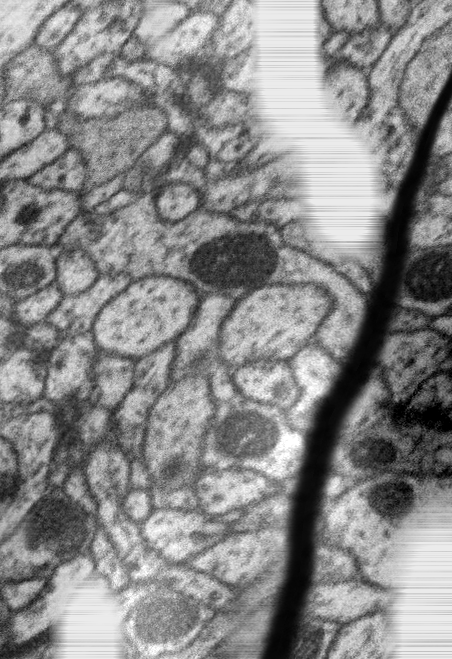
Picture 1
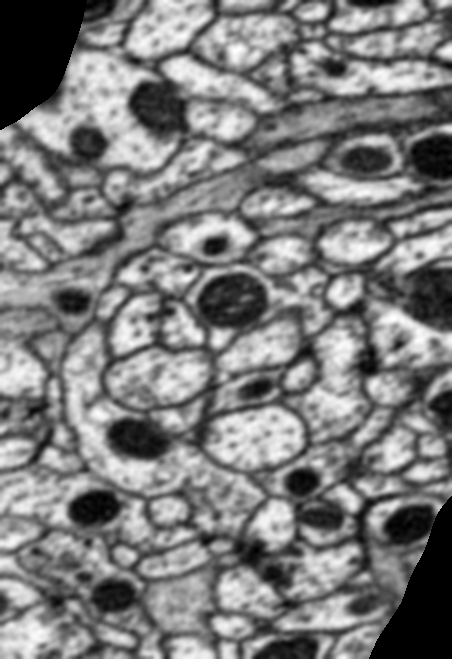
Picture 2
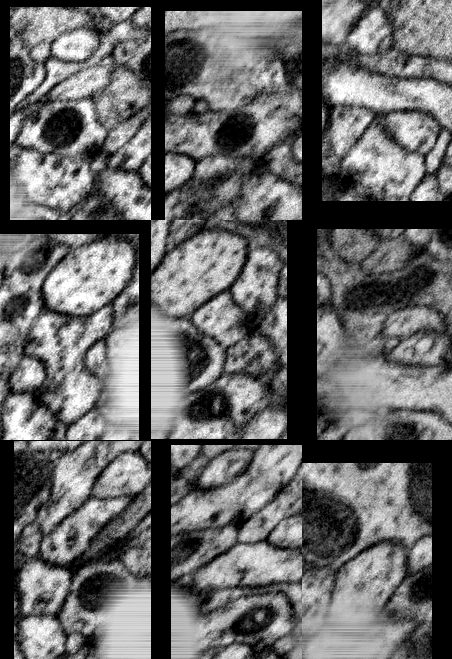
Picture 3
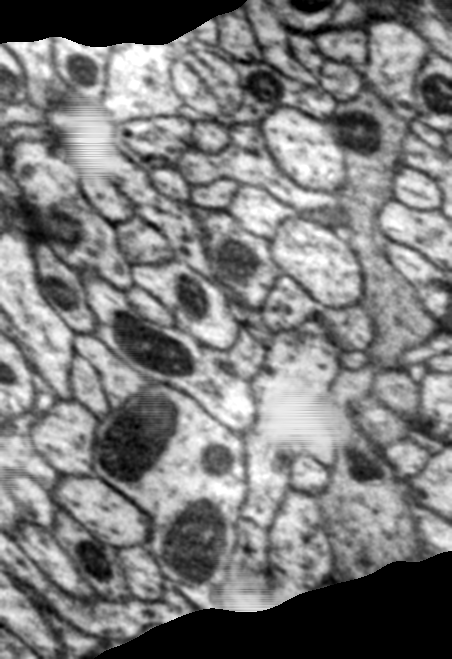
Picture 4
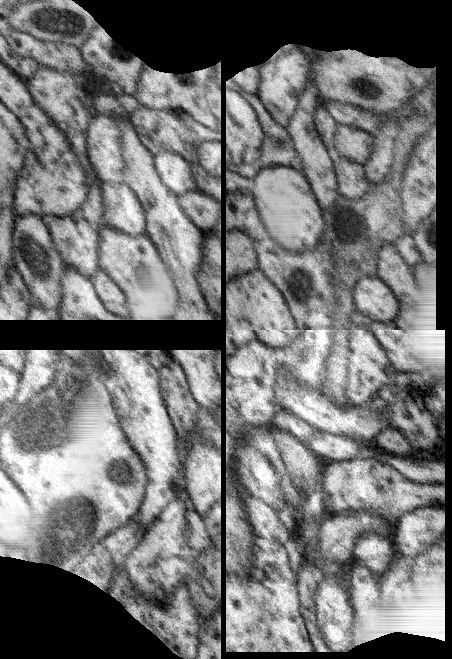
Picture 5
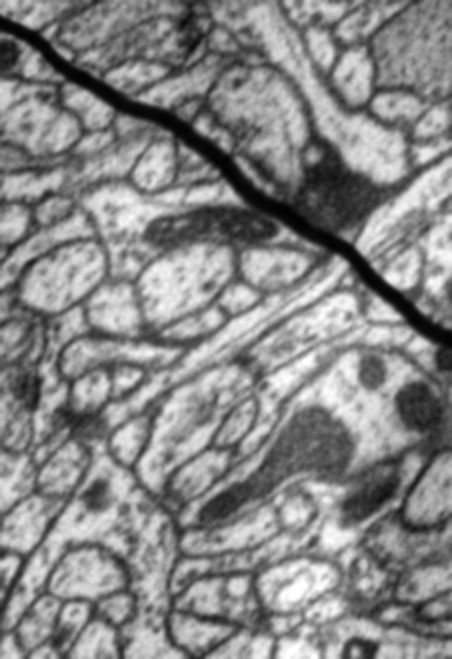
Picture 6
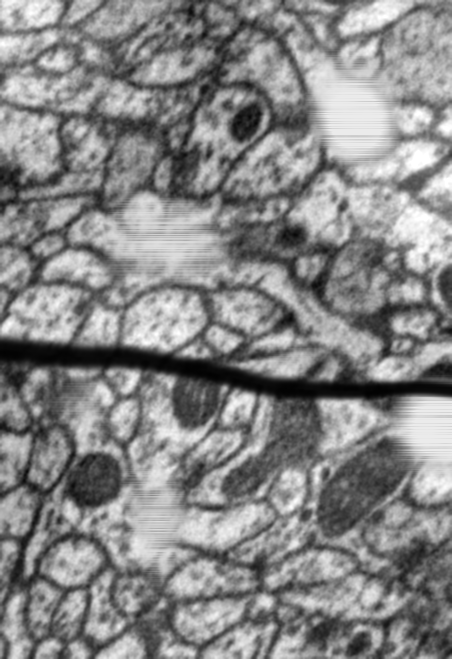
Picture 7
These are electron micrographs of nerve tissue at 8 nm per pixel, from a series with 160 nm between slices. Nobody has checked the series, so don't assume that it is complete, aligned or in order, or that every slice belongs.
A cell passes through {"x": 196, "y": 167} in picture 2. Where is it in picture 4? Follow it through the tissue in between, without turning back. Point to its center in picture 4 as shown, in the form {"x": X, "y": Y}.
{"x": 119, "y": 381}

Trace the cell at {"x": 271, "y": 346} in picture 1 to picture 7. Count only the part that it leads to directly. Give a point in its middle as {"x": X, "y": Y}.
{"x": 158, "y": 323}

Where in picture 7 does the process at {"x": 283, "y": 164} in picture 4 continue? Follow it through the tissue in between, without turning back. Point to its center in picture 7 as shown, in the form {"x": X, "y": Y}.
{"x": 39, "y": 324}

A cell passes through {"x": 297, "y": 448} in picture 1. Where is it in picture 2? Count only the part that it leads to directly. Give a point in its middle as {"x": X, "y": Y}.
{"x": 228, "y": 300}

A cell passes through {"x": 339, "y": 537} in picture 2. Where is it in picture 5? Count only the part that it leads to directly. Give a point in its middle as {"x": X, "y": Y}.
{"x": 352, "y": 182}

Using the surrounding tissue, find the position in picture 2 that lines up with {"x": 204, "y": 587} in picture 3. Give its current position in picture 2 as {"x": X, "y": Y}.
{"x": 343, "y": 117}

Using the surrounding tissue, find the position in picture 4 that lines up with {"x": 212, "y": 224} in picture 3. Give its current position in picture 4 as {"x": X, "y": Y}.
{"x": 376, "y": 277}

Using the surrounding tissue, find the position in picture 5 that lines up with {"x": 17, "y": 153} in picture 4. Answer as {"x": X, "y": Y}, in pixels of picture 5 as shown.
{"x": 39, "y": 89}

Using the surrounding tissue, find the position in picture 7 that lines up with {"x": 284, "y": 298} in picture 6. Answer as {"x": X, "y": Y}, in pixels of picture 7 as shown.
{"x": 269, "y": 344}

